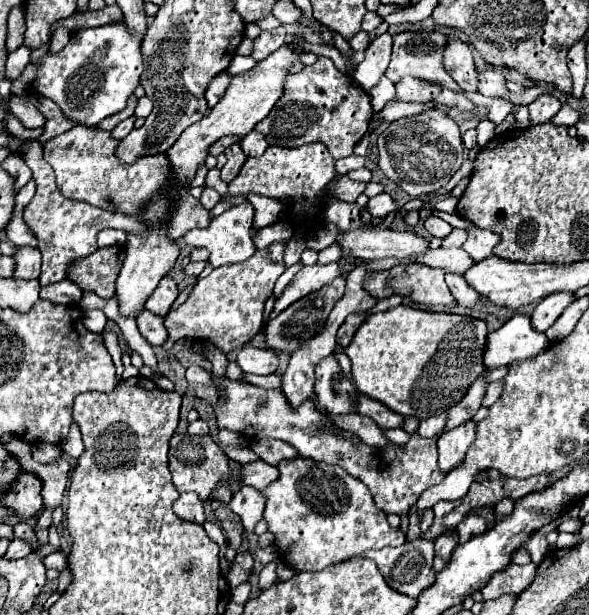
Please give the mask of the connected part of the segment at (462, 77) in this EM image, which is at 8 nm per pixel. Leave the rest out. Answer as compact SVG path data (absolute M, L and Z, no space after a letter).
M449 36L449 46L445 50L445 66L453 80L463 88L463 90L477 90L477 78L479 70L473 60L473 50L469 44L457 40L455 36Z

